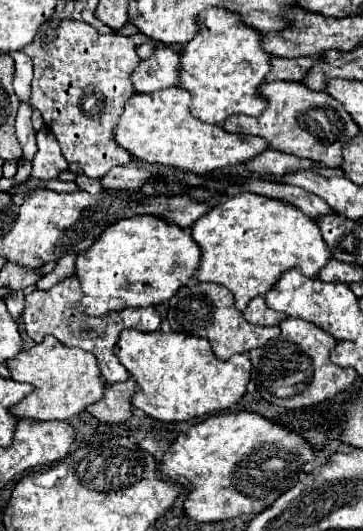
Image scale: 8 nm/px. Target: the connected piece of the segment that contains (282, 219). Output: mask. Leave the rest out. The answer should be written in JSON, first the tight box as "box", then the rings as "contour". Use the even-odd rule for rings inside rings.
{"box":[191,193,331,311],"contour":[[[241,193],[235,197],[227,197],[225,201],[215,205],[215,209],[207,211],[199,221],[195,221],[195,225],[191,225],[191,237],[197,241],[197,245],[201,249],[201,263],[199,263],[199,269],[195,271],[193,279],[197,279],[199,283],[209,281],[209,283],[227,287],[233,293],[235,307],[239,311],[243,311],[253,297],[265,295],[275,285],[277,277],[281,277],[281,273],[285,273],[287,269],[297,267],[297,269],[301,269],[303,275],[317,277],[319,269],[331,257],[331,253],[319,233],[319,227],[315,221],[311,221],[311,217],[307,217],[293,205],[287,205],[277,199],[261,197],[255,193]]]}

